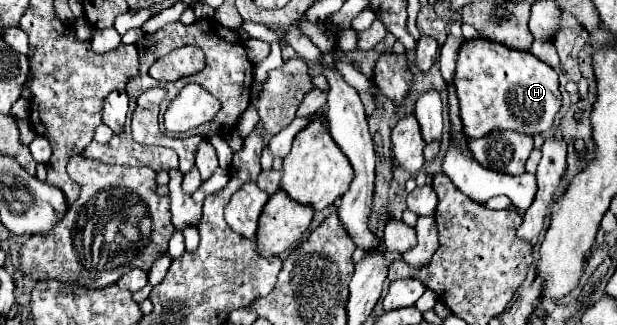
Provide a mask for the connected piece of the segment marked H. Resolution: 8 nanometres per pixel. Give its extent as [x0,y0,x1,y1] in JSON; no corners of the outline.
[454,37,562,137]

